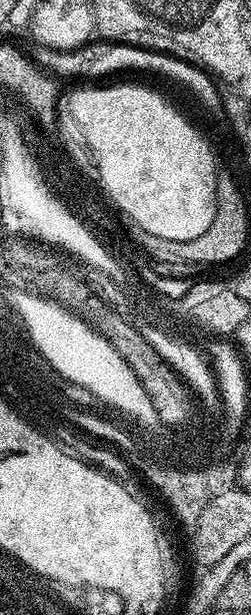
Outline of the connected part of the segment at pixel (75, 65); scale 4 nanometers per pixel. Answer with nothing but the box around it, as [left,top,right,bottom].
[28,39,223,112]

